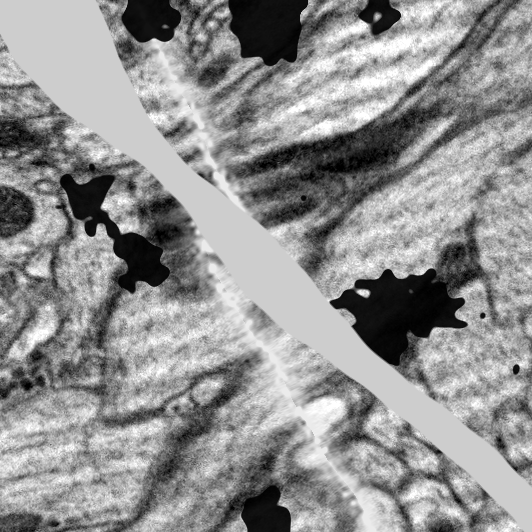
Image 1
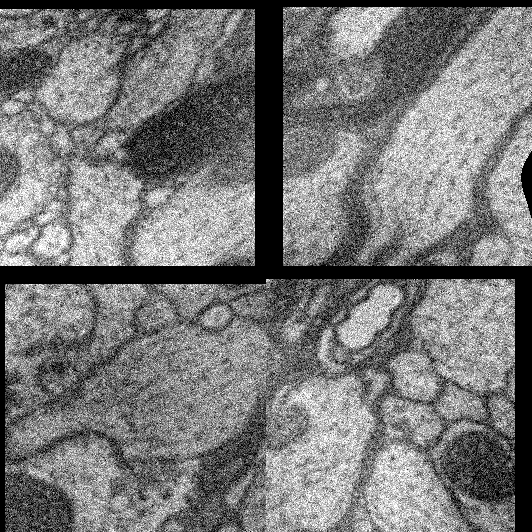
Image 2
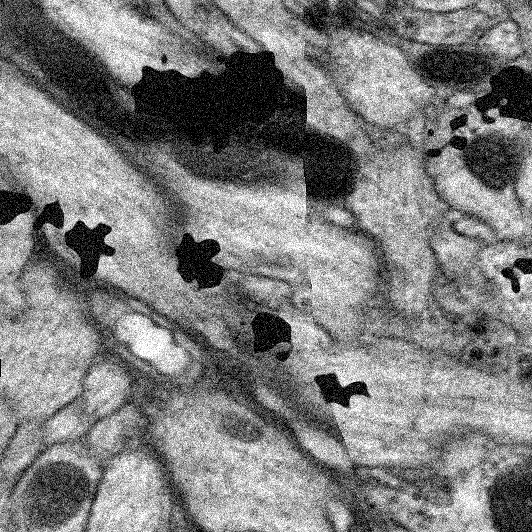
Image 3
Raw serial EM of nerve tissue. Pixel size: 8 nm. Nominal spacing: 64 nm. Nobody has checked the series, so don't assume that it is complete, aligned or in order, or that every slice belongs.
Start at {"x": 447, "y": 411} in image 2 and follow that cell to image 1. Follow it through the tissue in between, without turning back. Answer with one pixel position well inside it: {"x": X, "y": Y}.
{"x": 416, "y": 456}

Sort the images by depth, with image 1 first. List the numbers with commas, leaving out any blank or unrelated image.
1, 3, 2

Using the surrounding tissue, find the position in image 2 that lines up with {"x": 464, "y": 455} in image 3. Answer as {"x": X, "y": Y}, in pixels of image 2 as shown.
{"x": 88, "y": 465}

